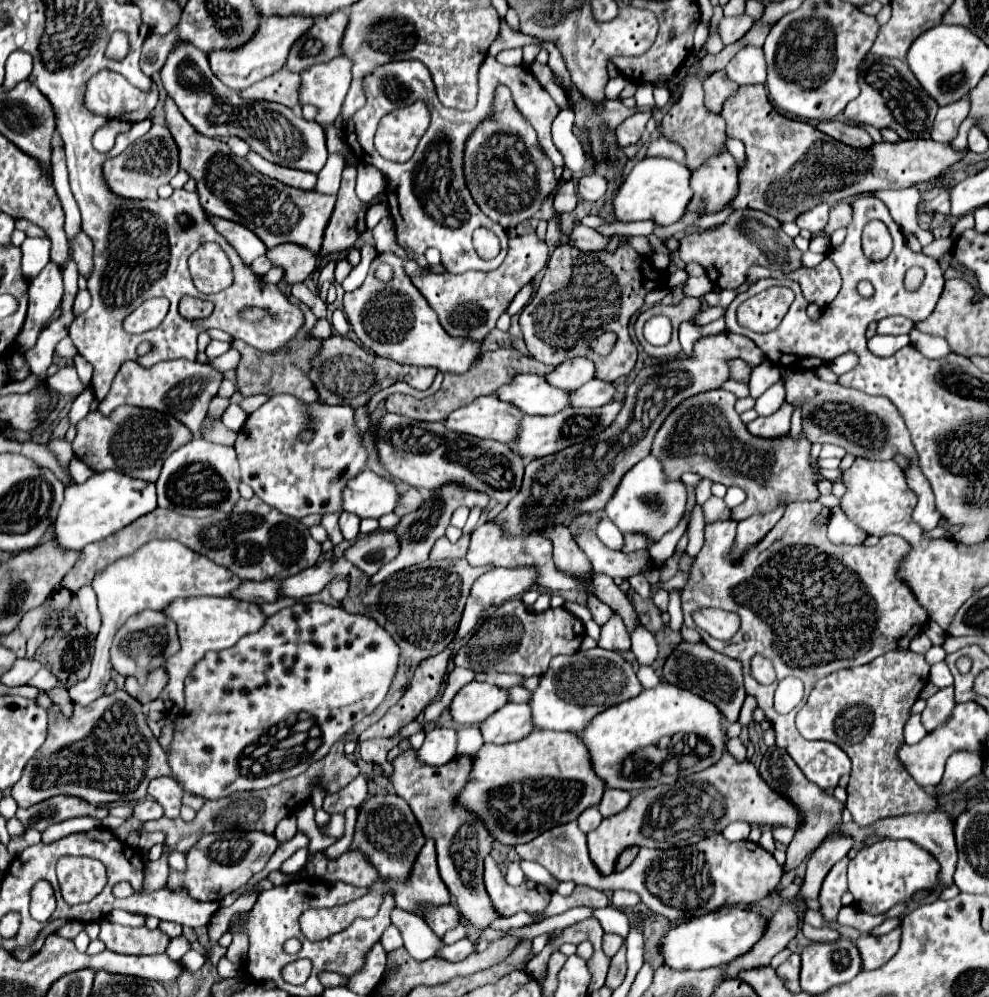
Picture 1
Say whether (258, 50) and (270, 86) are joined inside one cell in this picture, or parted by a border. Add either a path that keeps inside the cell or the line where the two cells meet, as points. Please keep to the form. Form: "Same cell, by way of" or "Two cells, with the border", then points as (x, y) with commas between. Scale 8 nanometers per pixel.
Two cells, with the border (240, 92), (258, 83), (261, 79), (265, 79), (265, 77), (286, 68)

